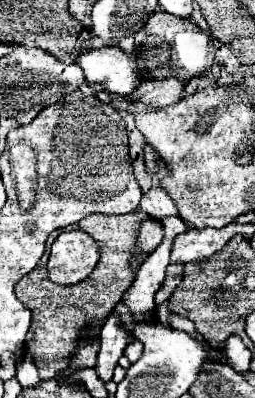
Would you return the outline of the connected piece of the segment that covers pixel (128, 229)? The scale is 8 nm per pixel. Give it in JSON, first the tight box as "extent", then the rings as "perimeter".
{"extent":[16,209,146,379],"perimeter":[[[138,209],[128,215],[90,215],[74,225],[74,229],[86,231],[96,243],[102,243],[102,257],[98,259],[96,269],[84,281],[76,285],[58,285],[48,279],[46,261],[50,255],[50,245],[54,243],[52,237],[48,237],[42,261],[18,281],[16,297],[28,309],[32,309],[32,325],[26,335],[24,347],[34,355],[40,379],[50,379],[70,365],[70,355],[76,349],[84,329],[98,319],[106,319],[110,311],[116,307],[116,303],[122,299],[124,291],[132,285],[136,269],[130,265],[130,259],[138,259],[140,263],[146,257],[142,249],[138,249],[136,241],[144,217],[146,213]]]}

